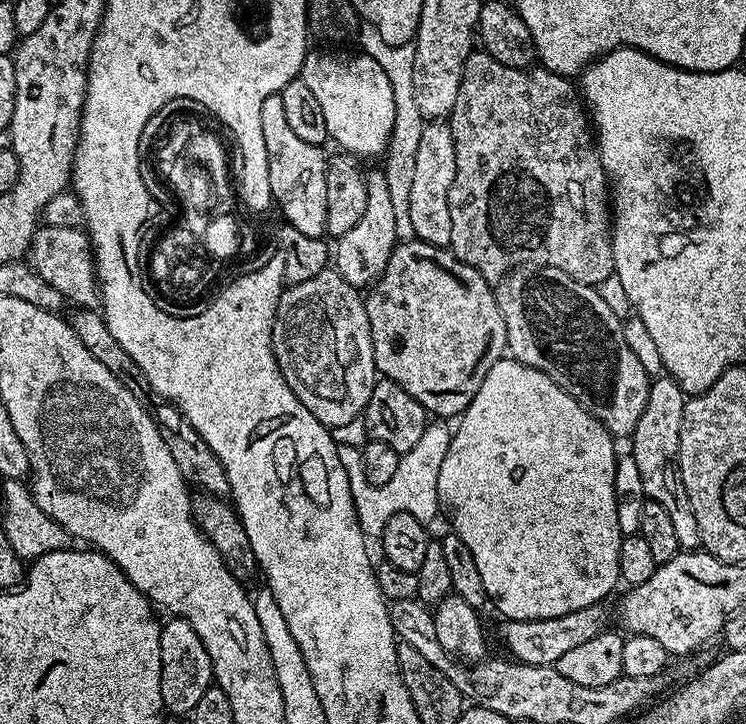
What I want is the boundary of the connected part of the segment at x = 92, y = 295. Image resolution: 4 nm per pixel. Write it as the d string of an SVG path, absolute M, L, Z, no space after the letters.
M41 227L28 247L26 260L37 276L58 290L68 304L72 303L76 308L101 307L96 258L87 231L80 228Z

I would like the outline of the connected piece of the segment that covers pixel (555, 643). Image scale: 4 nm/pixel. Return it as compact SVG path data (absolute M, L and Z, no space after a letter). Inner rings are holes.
M603 603L574 610L574 614L562 614L562 618L542 618L541 620L504 620L500 628L500 640L513 661L530 666L553 667L574 646L590 642L599 632L609 627L608 612Z

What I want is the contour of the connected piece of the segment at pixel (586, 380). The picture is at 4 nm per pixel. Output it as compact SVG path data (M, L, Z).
M543 266L517 268L508 273L495 289L496 301L506 322L507 351L511 359L517 364L542 370L542 374L558 382L570 398L577 400L591 416L602 422L613 438L628 438L638 426L642 410L646 410L652 380L639 354L628 345L615 310L596 292L599 291L593 285L578 282L557 268Z

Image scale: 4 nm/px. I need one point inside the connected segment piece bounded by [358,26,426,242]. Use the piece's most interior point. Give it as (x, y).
(398, 61)

